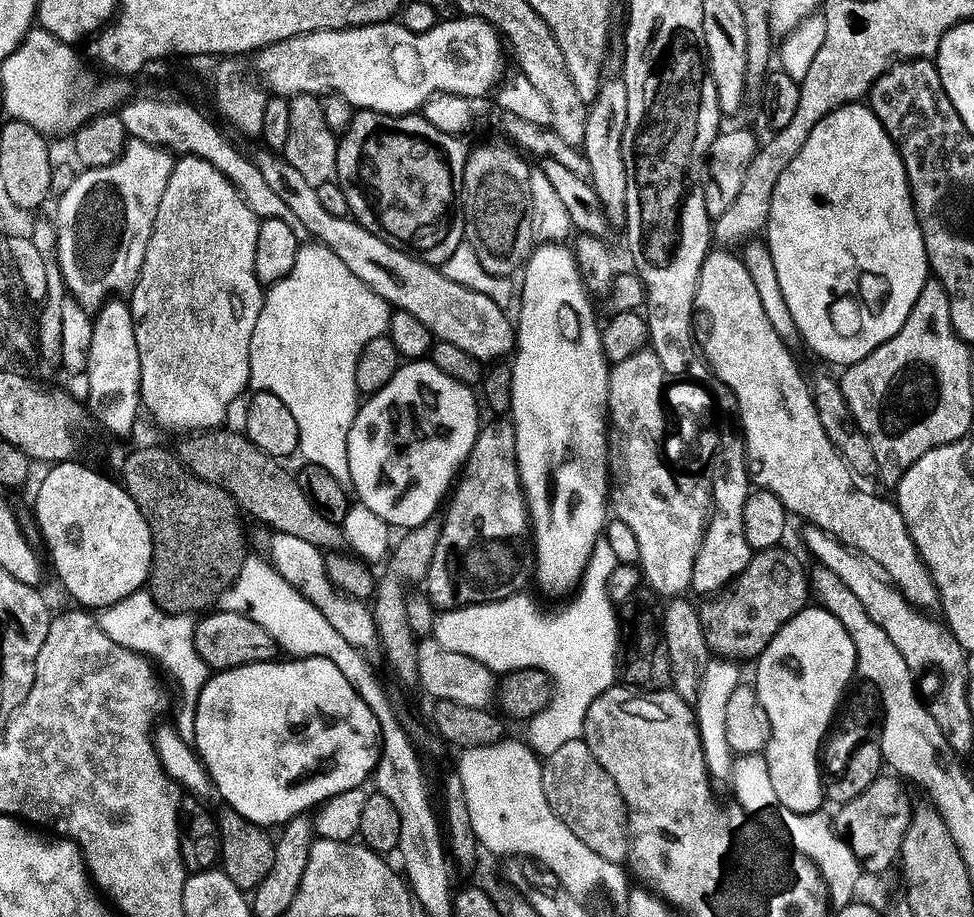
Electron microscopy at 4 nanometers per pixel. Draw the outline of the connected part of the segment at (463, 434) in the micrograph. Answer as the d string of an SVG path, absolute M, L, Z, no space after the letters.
M405 363L381 392L367 397L360 405L348 439L351 487L356 488L355 499L374 510L374 514L393 530L417 528L437 515L440 503L442 508L471 458L482 429L482 404L477 393L475 396L462 381L447 376L438 365L428 363Z

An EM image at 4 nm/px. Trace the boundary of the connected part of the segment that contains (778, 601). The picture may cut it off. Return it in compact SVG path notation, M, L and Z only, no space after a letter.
M783 547L755 553L738 579L711 597L698 615L709 653L733 662L759 661L760 655L798 613L809 607L808 576L804 568Z

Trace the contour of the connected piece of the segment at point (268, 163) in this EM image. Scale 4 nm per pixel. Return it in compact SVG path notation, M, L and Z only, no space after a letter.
M264 150L254 161L263 187L265 184L288 207L287 215L305 233L308 231L313 241L338 254L354 278L370 286L370 290L374 290L374 294L378 294L393 309L414 314L414 318L418 318L418 322L422 322L422 326L426 326L439 343L441 340L476 360L500 362L513 355L516 347L514 320L498 306L498 302L494 302L494 298L486 298L486 294L478 294L466 286L458 286L458 282L450 282L439 267L425 264L382 242L382 238L370 234L370 230L363 228L356 219L329 214L322 207L316 188L310 186L310 182L306 182L294 166L290 166L287 158L275 151Z

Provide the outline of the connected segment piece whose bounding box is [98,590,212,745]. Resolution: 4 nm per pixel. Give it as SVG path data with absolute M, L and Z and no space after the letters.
M141 590L124 599L121 603L105 609L98 618L98 623L103 632L118 645L147 657L157 665L162 664L178 681L180 686L180 706L176 712L175 730L178 732L181 740L186 744L195 745L197 740L197 703L199 702L202 690L205 689L212 677L212 669L208 663L201 658L196 650L196 625L195 619L188 614L169 613L155 602L155 597L151 591Z

